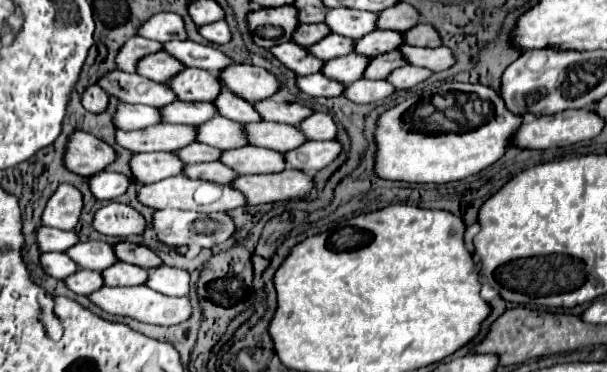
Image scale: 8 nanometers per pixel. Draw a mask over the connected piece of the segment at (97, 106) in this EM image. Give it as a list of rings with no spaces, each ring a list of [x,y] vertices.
[[[88,86],[82,94],[82,106],[92,114],[102,114],[108,110],[108,94],[98,86]]]

